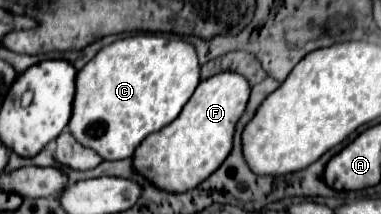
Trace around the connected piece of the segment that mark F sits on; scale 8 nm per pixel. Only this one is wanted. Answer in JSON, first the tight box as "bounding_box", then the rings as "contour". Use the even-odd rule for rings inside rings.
{"bounding_box":[133,72,251,192],"contour":[[[221,72],[221,74],[215,74],[203,80],[197,86],[193,98],[183,108],[183,114],[179,114],[179,118],[175,118],[171,126],[165,126],[163,130],[159,130],[159,134],[151,134],[151,138],[143,140],[137,146],[133,154],[133,170],[145,176],[155,188],[165,190],[165,192],[185,192],[185,190],[199,186],[205,178],[209,178],[223,164],[223,160],[227,158],[227,152],[231,152],[233,130],[235,130],[239,116],[243,114],[247,106],[249,92],[251,92],[249,82],[241,74],[235,74],[235,72]]]}

